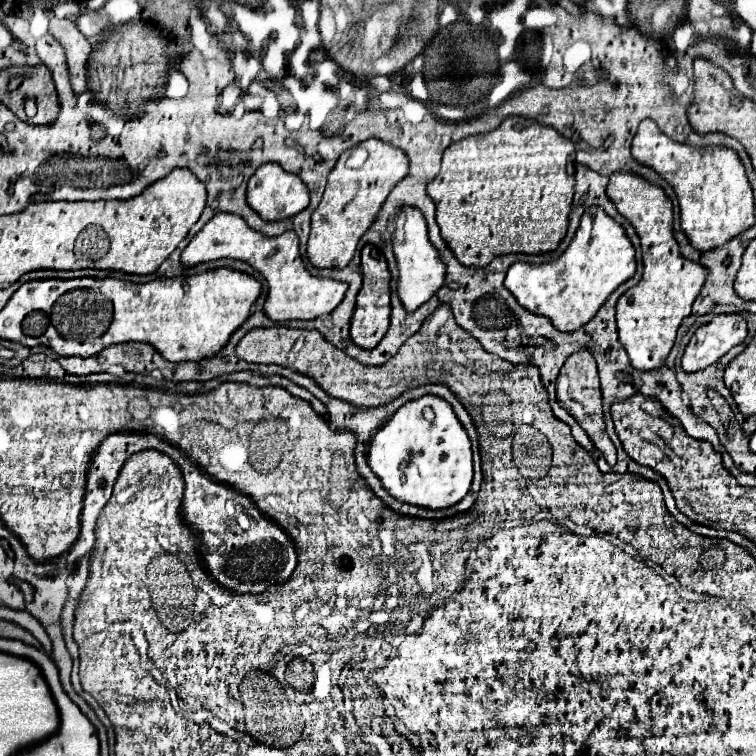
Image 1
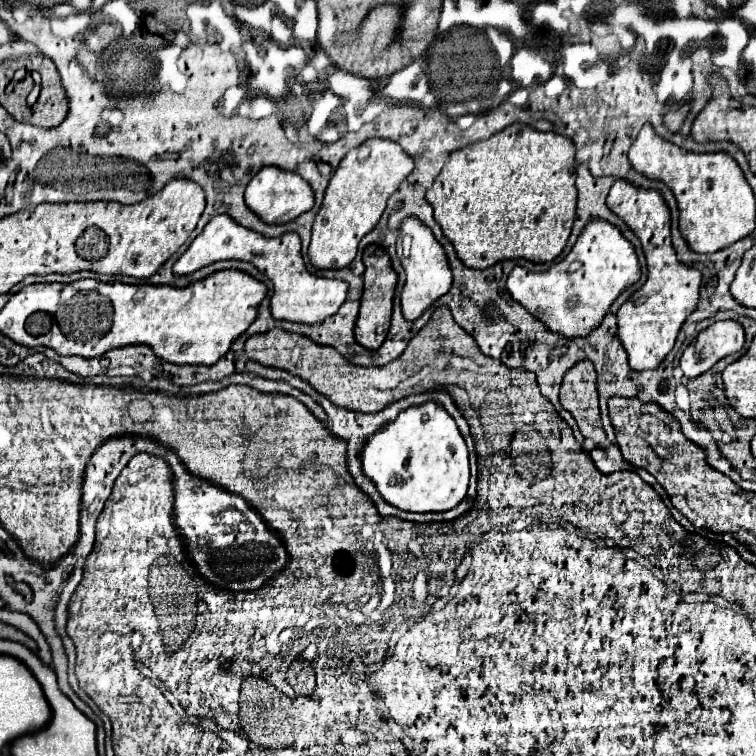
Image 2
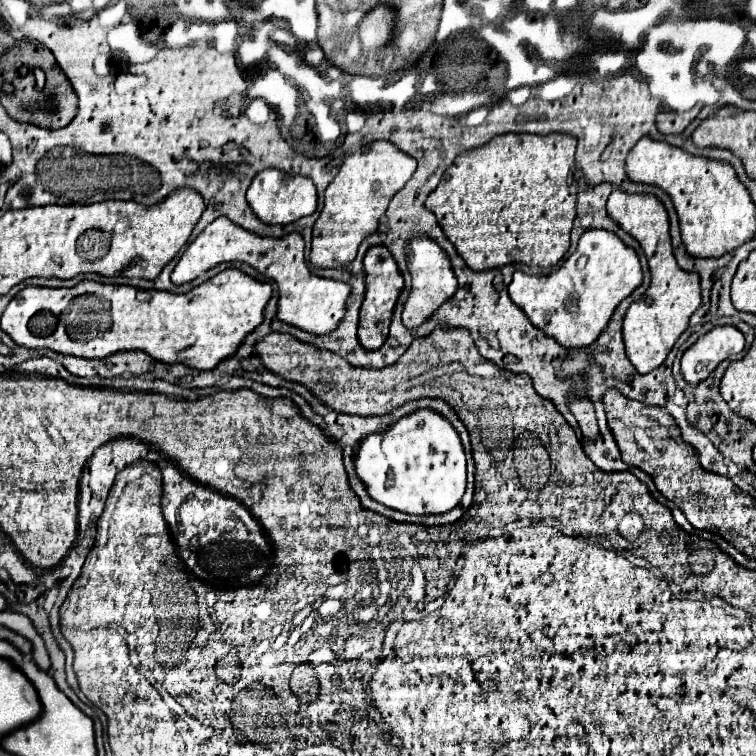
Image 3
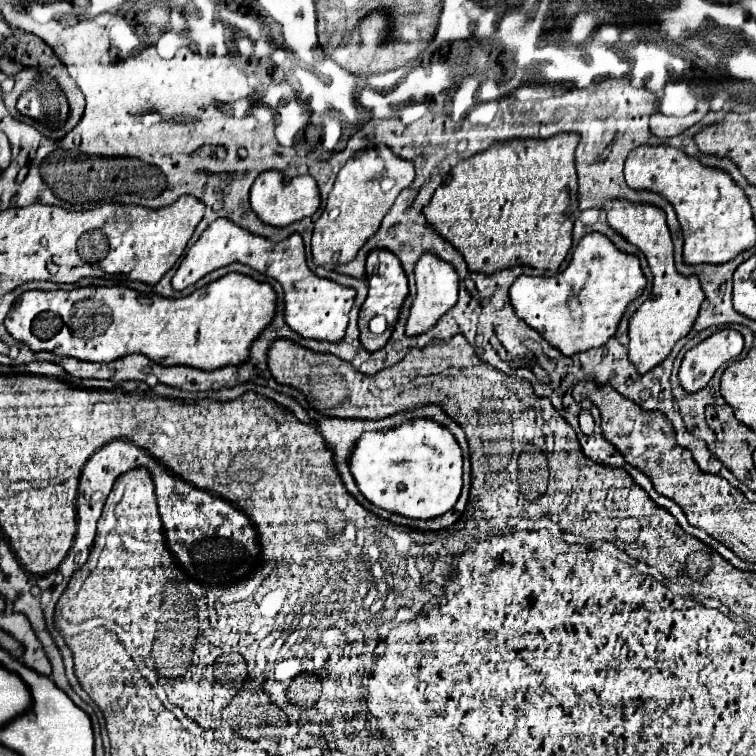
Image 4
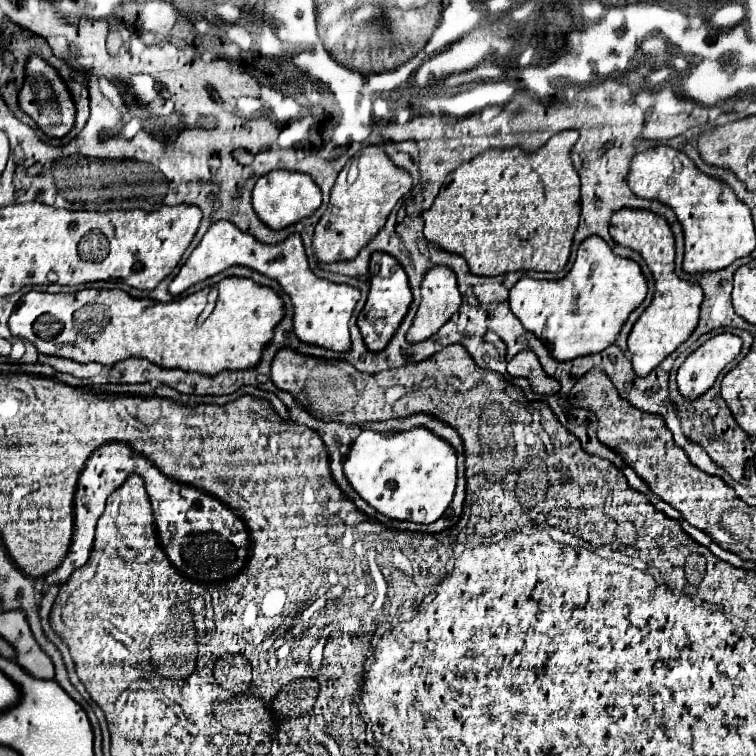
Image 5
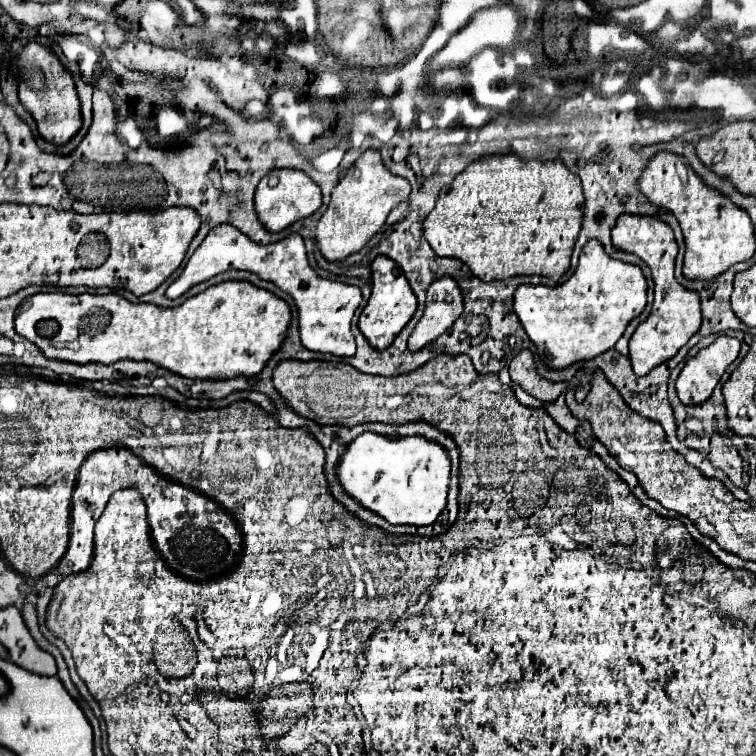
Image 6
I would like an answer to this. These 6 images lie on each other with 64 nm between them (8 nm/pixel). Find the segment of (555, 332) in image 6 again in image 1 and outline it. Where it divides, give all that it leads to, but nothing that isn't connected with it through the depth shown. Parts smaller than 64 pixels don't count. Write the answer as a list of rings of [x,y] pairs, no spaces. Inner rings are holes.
[[[596,208],[594,214],[584,212],[570,246],[558,258],[544,264],[514,262],[506,272],[504,286],[514,294],[520,306],[550,318],[558,330],[572,332],[582,328],[604,304],[604,298],[634,272],[636,260],[630,238],[614,218],[602,208]]]

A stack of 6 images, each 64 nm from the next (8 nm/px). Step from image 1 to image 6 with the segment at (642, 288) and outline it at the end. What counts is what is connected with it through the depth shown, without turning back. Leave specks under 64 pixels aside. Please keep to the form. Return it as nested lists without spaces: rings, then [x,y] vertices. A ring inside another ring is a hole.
[[[634,214],[618,216],[616,226],[612,228],[612,244],[620,250],[632,252],[638,258],[642,258],[646,266],[652,270],[652,278],[654,278],[652,310],[630,338],[630,362],[632,362],[634,374],[644,376],[658,364],[670,360],[698,332],[702,322],[700,294],[684,288],[674,278],[674,260],[678,254],[678,246],[670,226],[664,224],[660,218],[634,216]]]

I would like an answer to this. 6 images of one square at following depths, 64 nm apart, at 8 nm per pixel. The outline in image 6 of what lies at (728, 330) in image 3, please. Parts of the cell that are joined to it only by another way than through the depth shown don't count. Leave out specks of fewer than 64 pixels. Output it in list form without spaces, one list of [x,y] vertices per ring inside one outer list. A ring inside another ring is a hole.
[[[718,336],[710,346],[692,356],[676,380],[678,398],[682,404],[700,404],[710,398],[714,386],[726,368],[738,358],[740,340]]]

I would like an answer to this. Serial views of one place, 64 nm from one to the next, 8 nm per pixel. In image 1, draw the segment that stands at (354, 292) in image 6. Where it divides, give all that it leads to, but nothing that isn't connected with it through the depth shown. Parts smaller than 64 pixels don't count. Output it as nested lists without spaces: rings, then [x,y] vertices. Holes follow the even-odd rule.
[[[220,212],[214,218],[210,218],[182,252],[184,266],[194,266],[216,258],[244,260],[264,276],[268,284],[264,314],[272,322],[312,320],[316,316],[330,314],[342,302],[344,292],[348,288],[346,282],[338,282],[332,278],[316,278],[304,268],[296,232],[284,232],[280,236],[264,236],[252,230],[248,224],[244,224],[240,216],[234,216],[230,212]]]

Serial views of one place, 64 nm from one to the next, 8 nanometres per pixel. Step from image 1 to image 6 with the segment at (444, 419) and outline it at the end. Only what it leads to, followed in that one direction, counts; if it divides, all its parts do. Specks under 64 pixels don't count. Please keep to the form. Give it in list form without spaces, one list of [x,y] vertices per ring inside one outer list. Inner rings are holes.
[[[364,432],[352,444],[348,444],[344,456],[340,458],[338,476],[344,490],[352,498],[356,498],[364,508],[378,512],[390,524],[428,526],[434,524],[436,518],[446,508],[446,498],[450,488],[450,456],[444,446],[424,436],[404,436],[398,440],[390,440],[388,436],[382,434]]]

